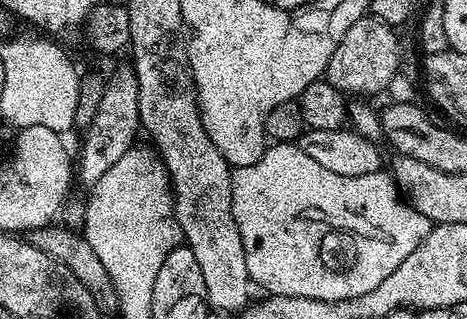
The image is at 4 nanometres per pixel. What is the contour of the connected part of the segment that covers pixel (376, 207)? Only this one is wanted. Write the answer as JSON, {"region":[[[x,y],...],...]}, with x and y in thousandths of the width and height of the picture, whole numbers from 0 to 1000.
{"region":[[[582,448],[565,470],[565,483],[542,517],[512,520],[497,549],[497,671],[501,699],[510,705],[510,737],[518,743],[518,774],[527,799],[527,850],[550,897],[557,893],[582,925],[604,931],[653,931],[655,937],[690,937],[692,944],[739,944],[767,925],[784,925],[784,912],[801,912],[809,887],[844,850],[895,777],[921,727],[921,696],[912,674],[899,668],[861,614],[861,596],[829,539],[816,536],[792,549],[743,555],[715,549],[715,536],[698,536],[664,486],[655,486],[649,461],[634,448]]]}

